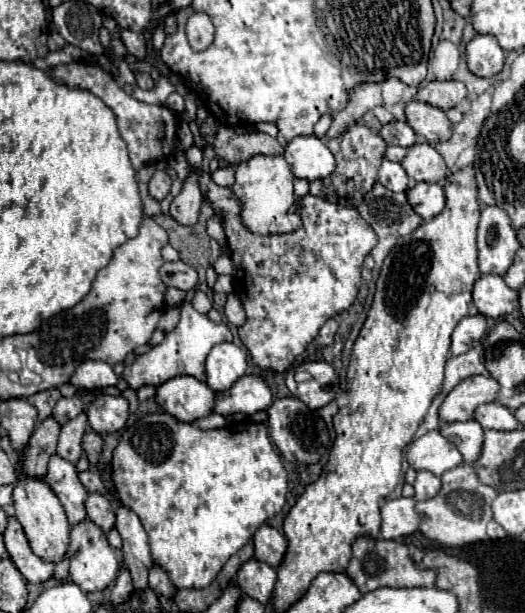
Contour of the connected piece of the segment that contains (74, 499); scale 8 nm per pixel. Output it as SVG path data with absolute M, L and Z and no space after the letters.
M52 455L50 463L48 463L46 483L50 483L50 489L54 491L54 495L62 503L70 525L86 519L84 499L86 499L88 491L82 487L82 483L78 483L76 467L70 461L66 461L58 455Z

